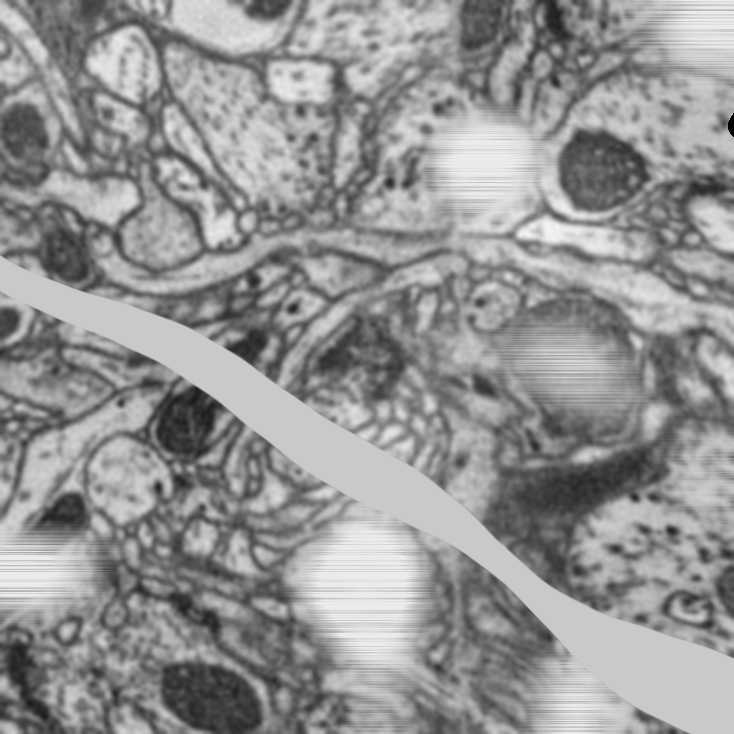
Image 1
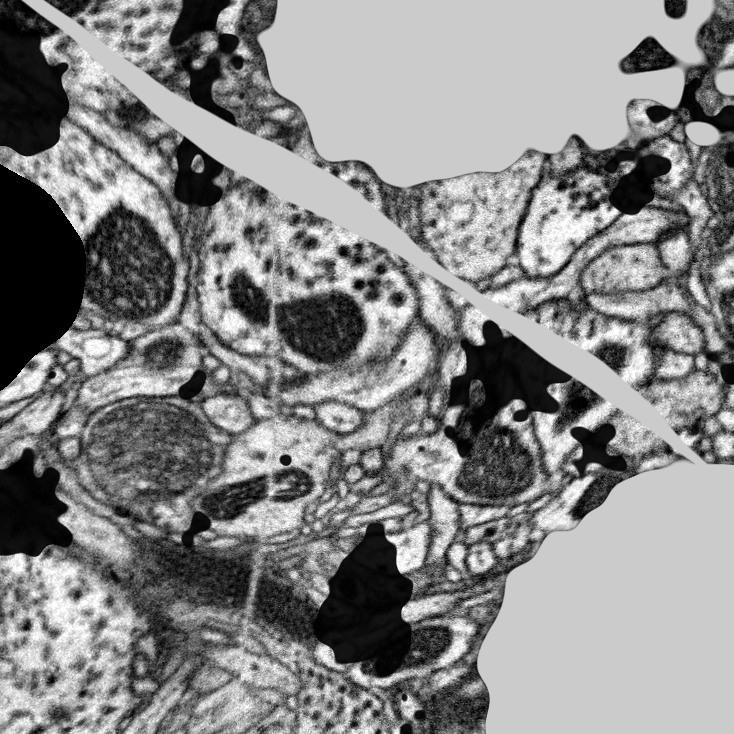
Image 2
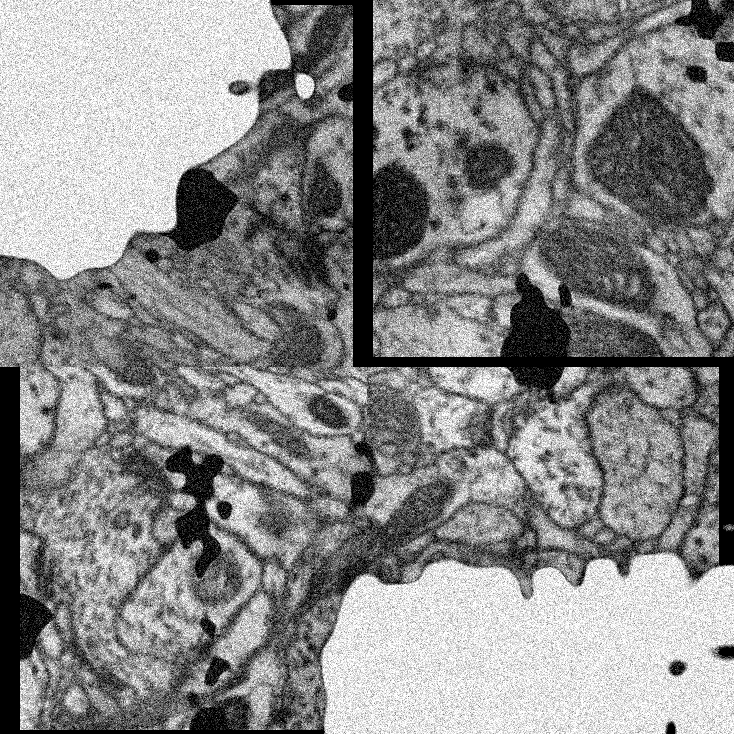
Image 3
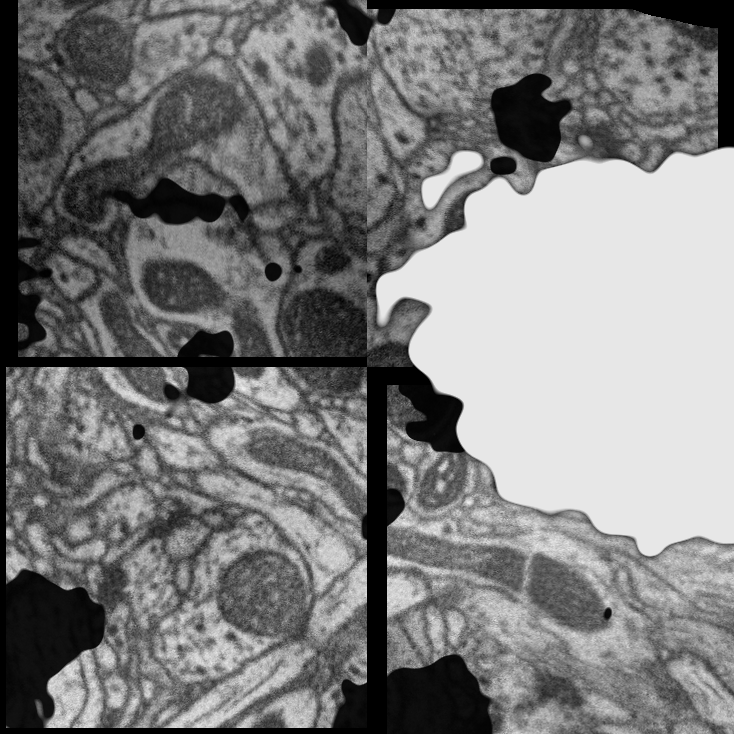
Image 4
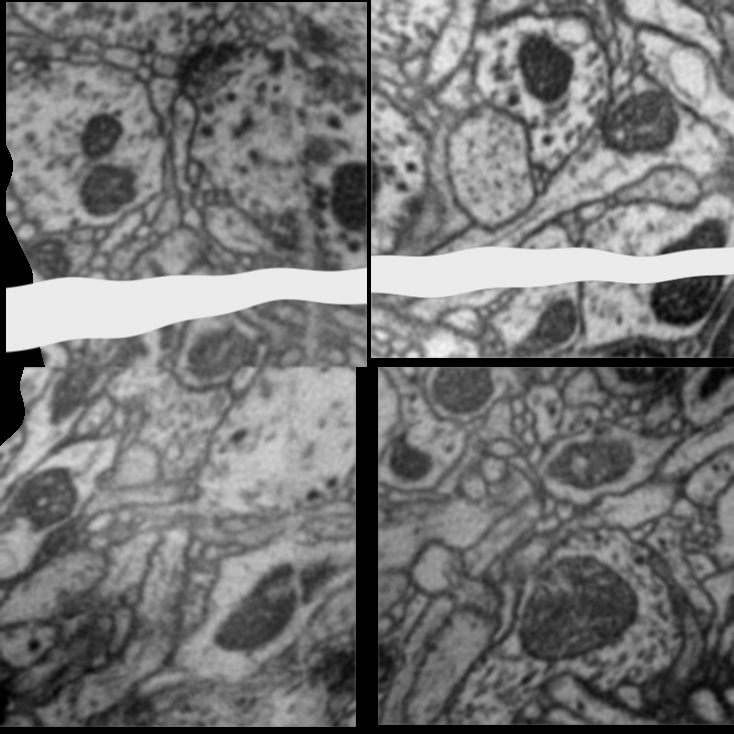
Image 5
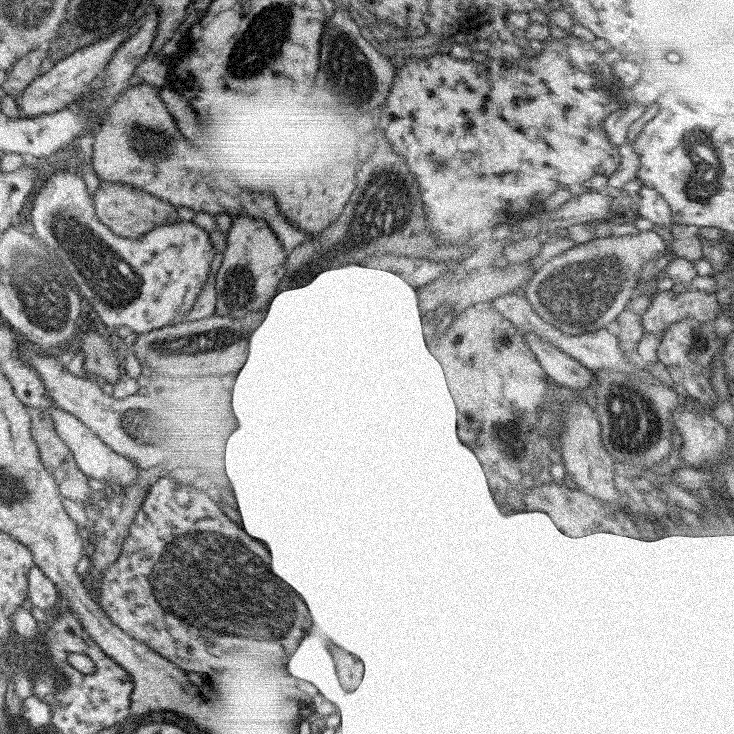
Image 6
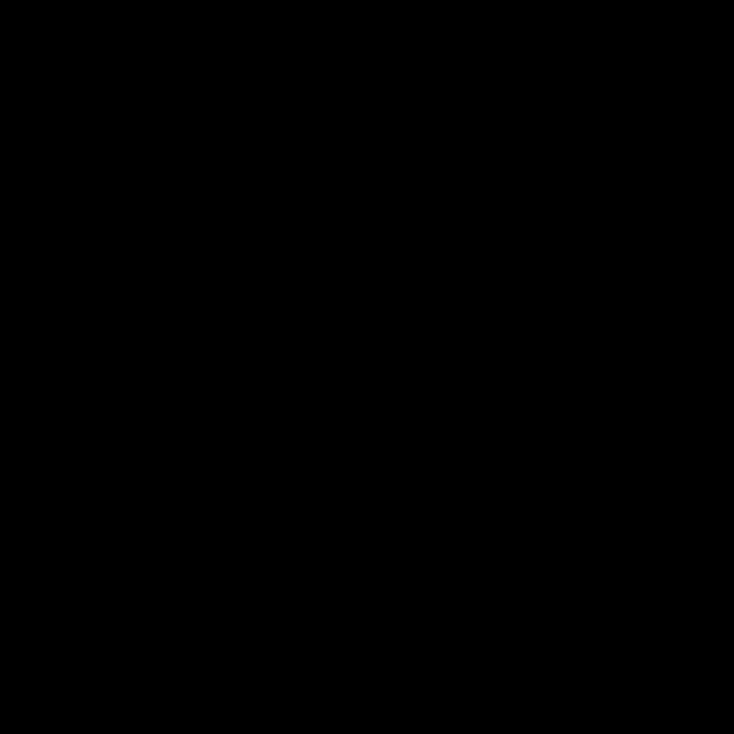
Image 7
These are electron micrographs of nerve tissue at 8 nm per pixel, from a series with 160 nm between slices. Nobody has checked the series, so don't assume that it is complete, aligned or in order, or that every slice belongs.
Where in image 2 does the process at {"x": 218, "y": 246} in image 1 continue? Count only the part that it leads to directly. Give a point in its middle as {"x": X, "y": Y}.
{"x": 567, "y": 211}

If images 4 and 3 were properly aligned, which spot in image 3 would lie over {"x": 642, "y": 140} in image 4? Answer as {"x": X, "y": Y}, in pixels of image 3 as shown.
{"x": 570, "y": 56}

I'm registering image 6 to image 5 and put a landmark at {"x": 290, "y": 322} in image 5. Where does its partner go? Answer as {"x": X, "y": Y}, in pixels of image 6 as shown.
{"x": 503, "y": 266}

